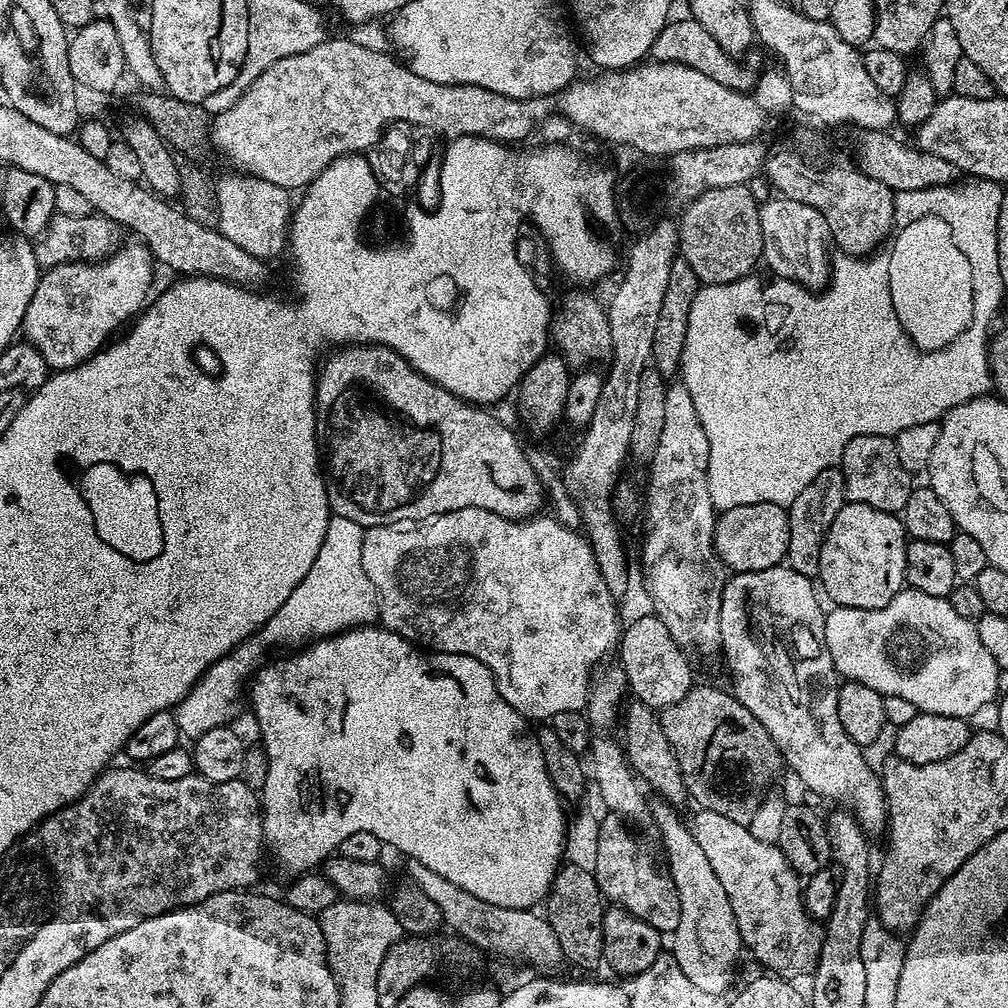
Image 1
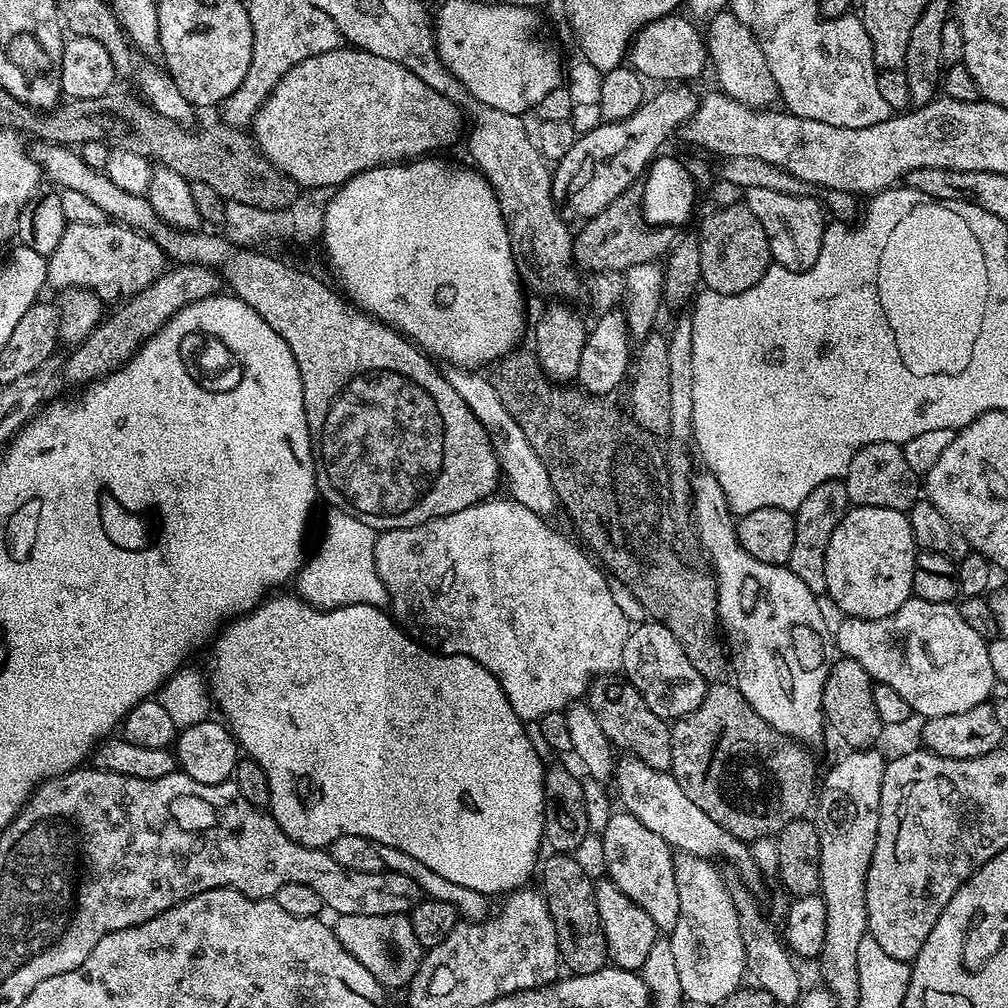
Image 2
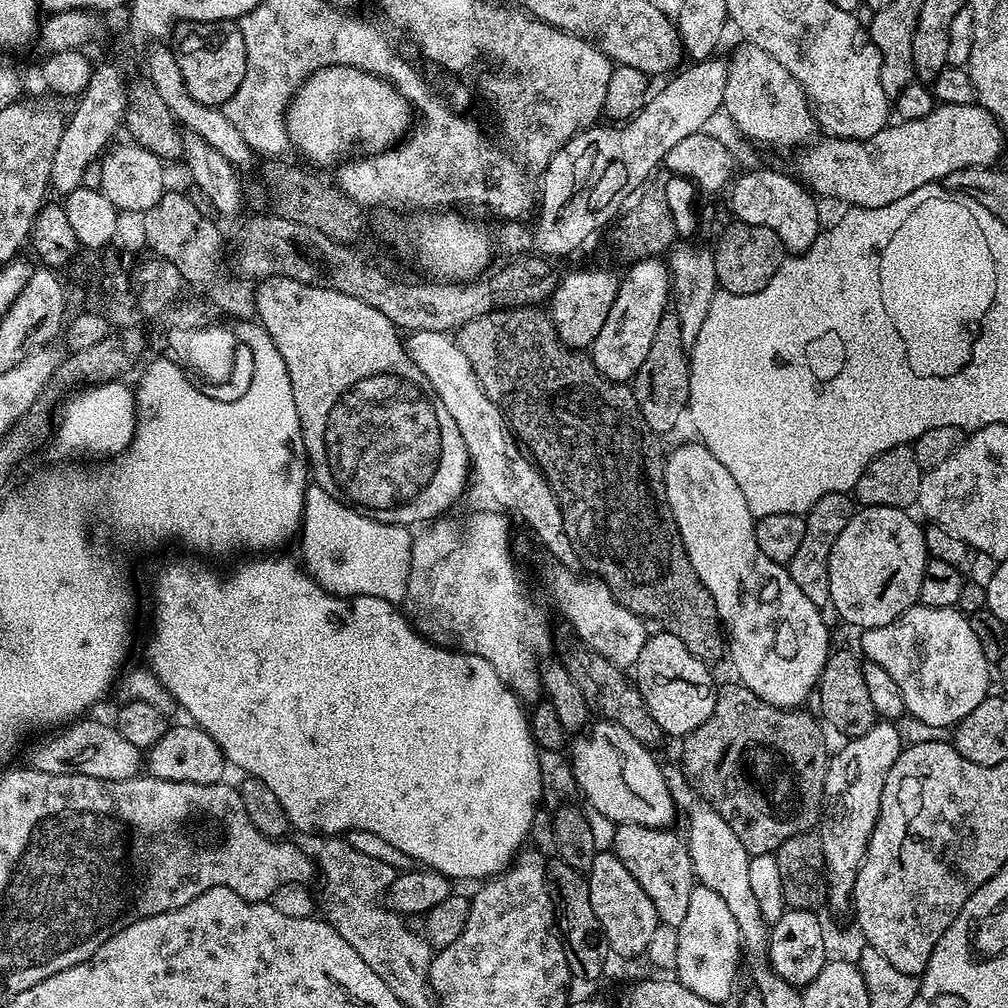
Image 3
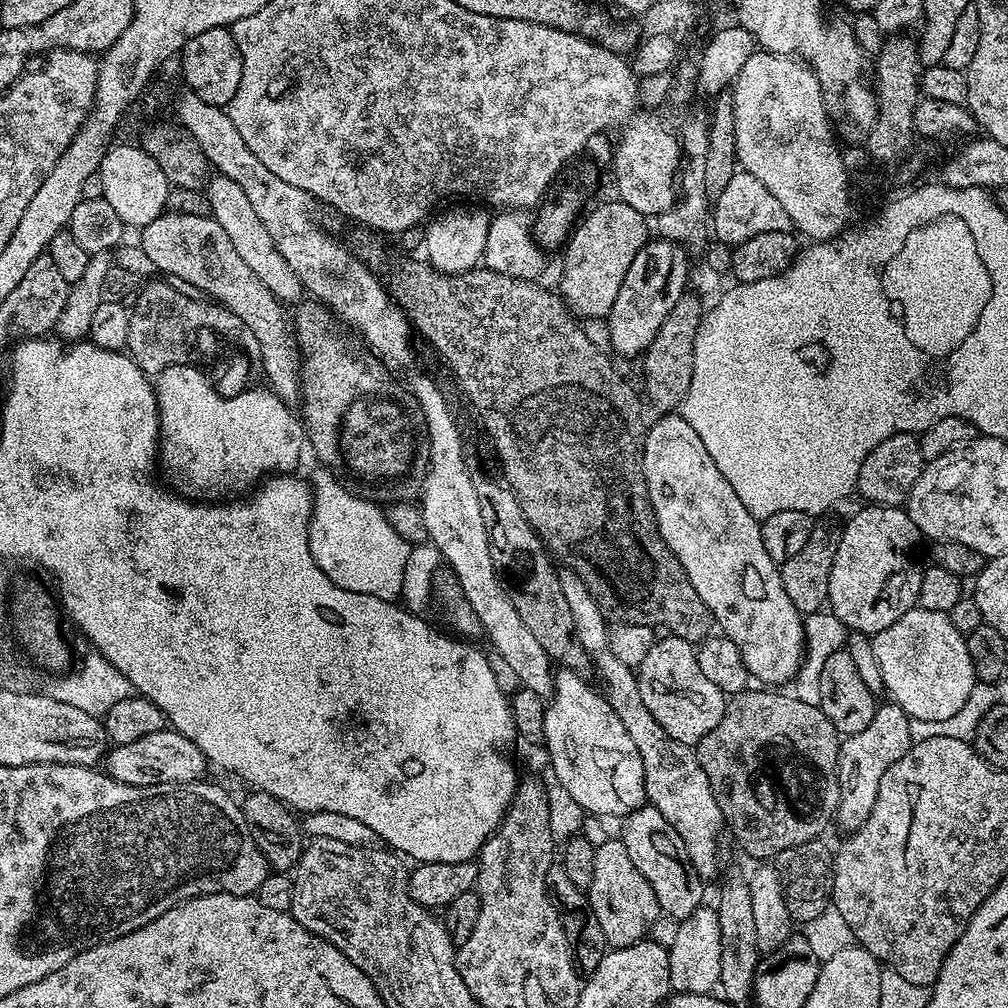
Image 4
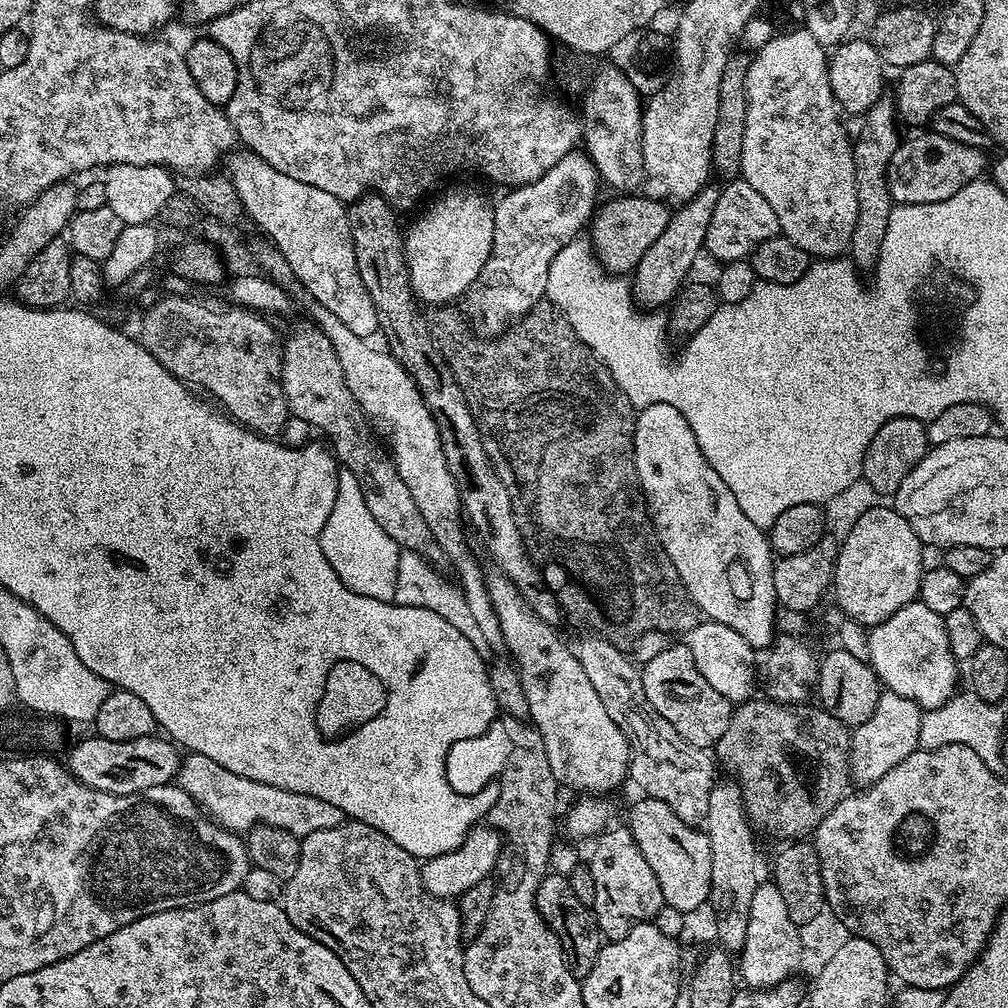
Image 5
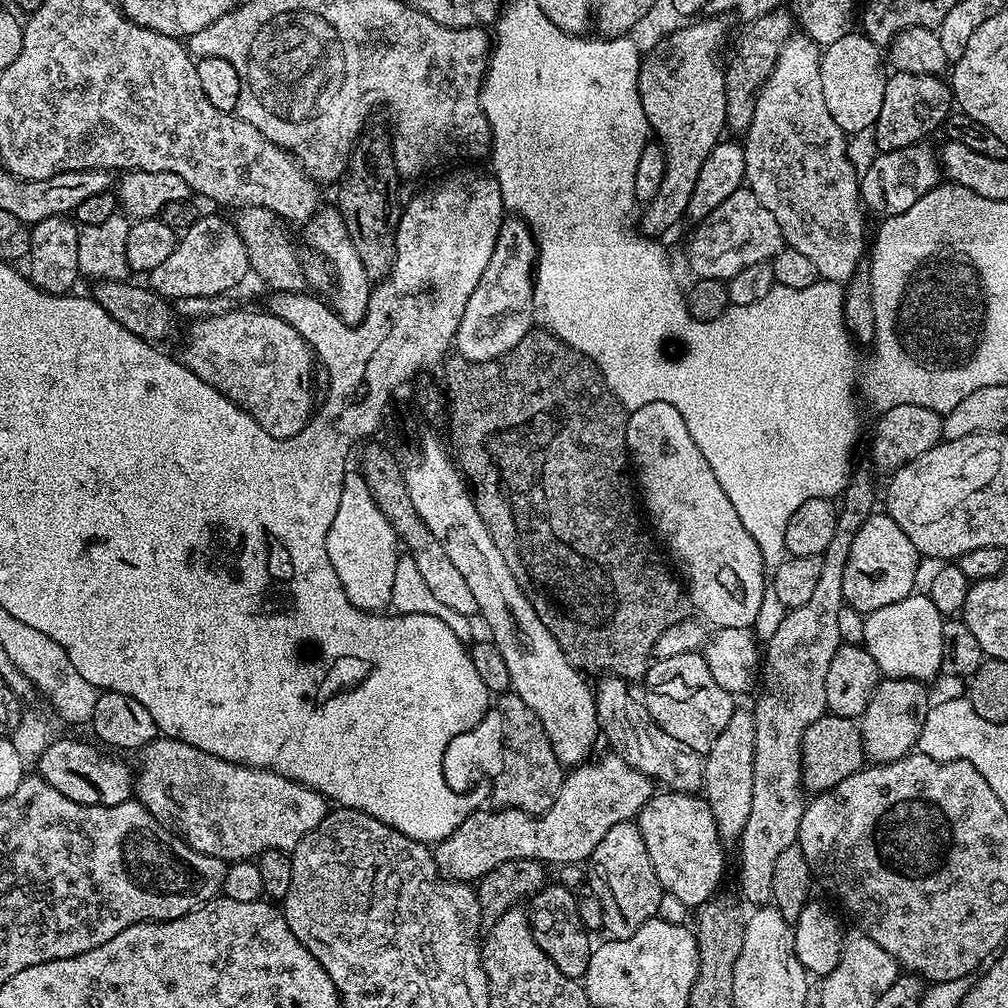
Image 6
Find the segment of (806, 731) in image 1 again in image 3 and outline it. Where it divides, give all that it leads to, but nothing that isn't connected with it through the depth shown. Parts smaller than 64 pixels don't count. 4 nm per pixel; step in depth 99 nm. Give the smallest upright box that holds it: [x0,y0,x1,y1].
[664,442,830,708]

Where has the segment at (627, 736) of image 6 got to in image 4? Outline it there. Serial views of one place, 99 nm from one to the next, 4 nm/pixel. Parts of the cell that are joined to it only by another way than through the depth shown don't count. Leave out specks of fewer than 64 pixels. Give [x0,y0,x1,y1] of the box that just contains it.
[559,567,726,882]

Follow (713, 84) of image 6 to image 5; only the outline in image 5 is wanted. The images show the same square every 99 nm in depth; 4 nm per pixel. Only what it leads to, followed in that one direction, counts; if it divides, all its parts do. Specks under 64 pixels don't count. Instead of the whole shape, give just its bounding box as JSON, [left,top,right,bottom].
[590,194,670,274]

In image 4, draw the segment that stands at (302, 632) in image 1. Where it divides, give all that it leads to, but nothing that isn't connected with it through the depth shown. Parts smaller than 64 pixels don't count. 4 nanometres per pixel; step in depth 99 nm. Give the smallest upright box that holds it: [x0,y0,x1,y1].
[308,467,412,601]

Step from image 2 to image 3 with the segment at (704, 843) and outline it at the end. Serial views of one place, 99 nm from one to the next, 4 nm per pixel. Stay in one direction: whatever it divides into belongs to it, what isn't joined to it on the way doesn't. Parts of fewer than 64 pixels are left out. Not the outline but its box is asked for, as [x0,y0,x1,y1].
[570,718,678,828]

